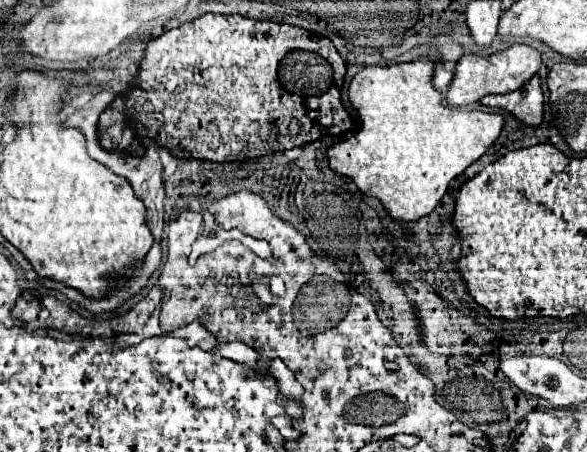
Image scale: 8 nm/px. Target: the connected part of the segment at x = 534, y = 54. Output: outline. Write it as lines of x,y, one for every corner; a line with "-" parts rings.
513,43
507,49
497,51
489,57
467,53
457,61
455,77
447,91
447,101
449,105
469,105
491,93
509,93
513,89
519,89
525,81
529,81
529,77
537,73
539,65
541,65
541,53
525,43

